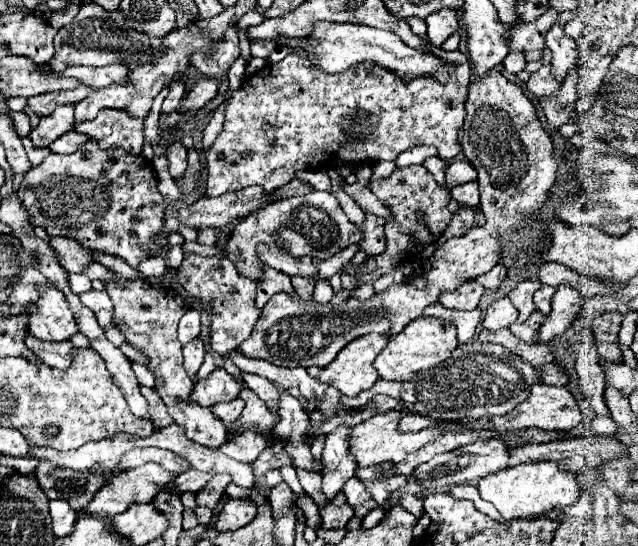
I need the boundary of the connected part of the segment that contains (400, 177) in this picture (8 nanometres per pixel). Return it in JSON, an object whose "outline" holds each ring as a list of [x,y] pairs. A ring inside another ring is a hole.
{"outline":[[[424,166],[394,168],[394,172],[388,178],[372,180],[370,190],[378,196],[378,200],[384,206],[388,206],[392,210],[394,218],[386,222],[388,250],[382,256],[375,256],[363,263],[363,270],[366,274],[358,276],[360,284],[373,284],[381,276],[392,272],[396,266],[400,266],[400,262],[404,260],[402,252],[406,252],[406,258],[408,258],[408,254],[412,254],[412,250],[414,250],[410,234],[414,234],[416,240],[420,240],[420,242],[436,242],[432,232],[444,232],[452,218],[452,212],[448,210],[448,202],[450,202],[448,190],[438,186],[436,180],[432,178],[432,174]],[[416,208],[424,208],[424,214],[428,216],[428,228],[424,228],[422,224],[416,224]],[[388,258],[396,258],[396,260],[388,260]]]}

